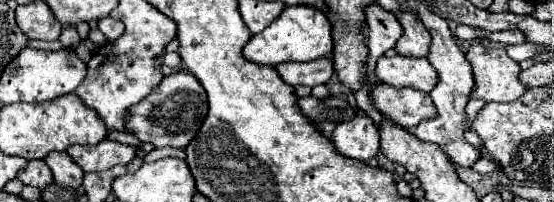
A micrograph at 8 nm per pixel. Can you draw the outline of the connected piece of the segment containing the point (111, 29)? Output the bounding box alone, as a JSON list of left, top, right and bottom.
[98,17,124,41]

